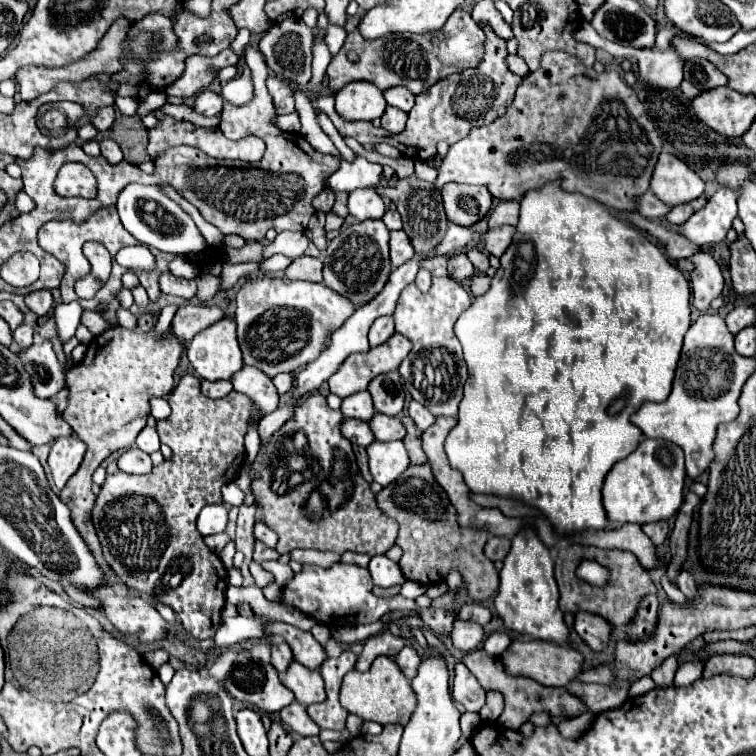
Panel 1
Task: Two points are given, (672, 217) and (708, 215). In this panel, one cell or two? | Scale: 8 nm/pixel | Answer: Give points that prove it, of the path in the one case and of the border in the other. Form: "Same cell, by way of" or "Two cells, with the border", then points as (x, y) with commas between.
Two cells, with the border (676, 228), (678, 225), (685, 224), (695, 212), (701, 210), (707, 203), (708, 197)

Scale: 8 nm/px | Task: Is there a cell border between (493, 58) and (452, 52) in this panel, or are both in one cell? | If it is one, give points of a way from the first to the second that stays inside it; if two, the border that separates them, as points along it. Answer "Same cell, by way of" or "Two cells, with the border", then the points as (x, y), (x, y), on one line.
Two cells, with the border (443, 78), (457, 77), (458, 73), (464, 73), (468, 69), (475, 69), (481, 63), (485, 43), (485, 33), (482, 29)

